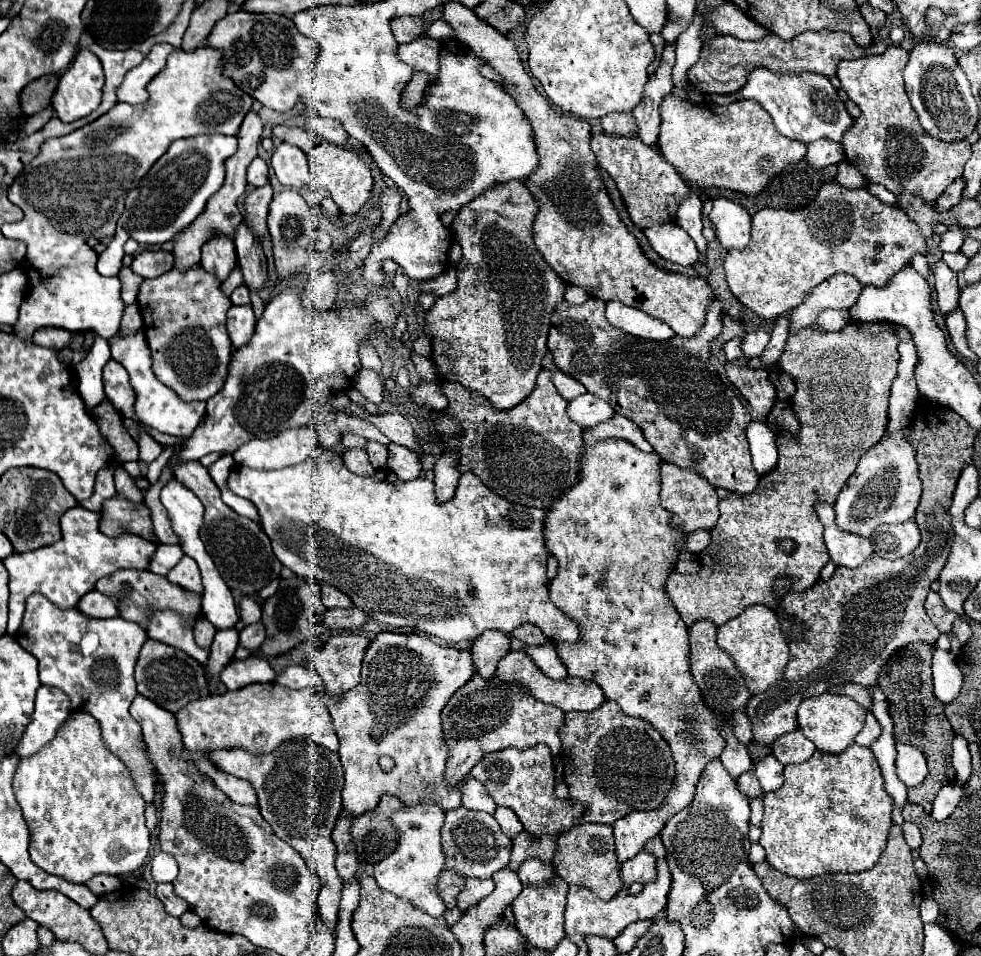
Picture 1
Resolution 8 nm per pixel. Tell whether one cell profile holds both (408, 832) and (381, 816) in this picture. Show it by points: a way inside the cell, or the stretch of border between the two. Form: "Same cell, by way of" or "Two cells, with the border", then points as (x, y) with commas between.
Two cells, with the border (375, 865), (388, 858), (397, 849), (399, 833), (396, 827), (394, 827), (392, 817), (394, 813), (406, 807)

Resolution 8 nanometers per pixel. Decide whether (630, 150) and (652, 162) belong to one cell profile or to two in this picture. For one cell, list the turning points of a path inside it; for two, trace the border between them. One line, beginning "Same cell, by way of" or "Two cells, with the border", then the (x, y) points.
Same cell, by way of (641, 150), (646, 164)

